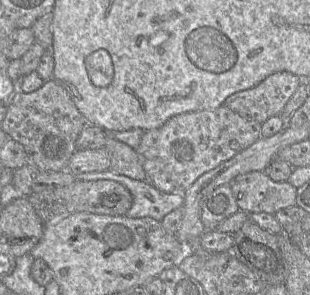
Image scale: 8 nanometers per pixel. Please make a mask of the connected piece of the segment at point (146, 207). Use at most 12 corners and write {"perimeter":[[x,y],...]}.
{"perimeter":[[108,170],[81,173],[83,181],[109,179],[133,199],[129,218],[161,222],[181,207],[181,194],[165,193],[147,181]]}

